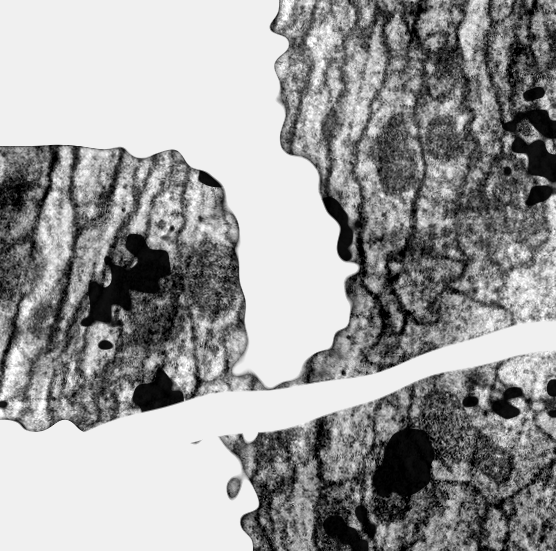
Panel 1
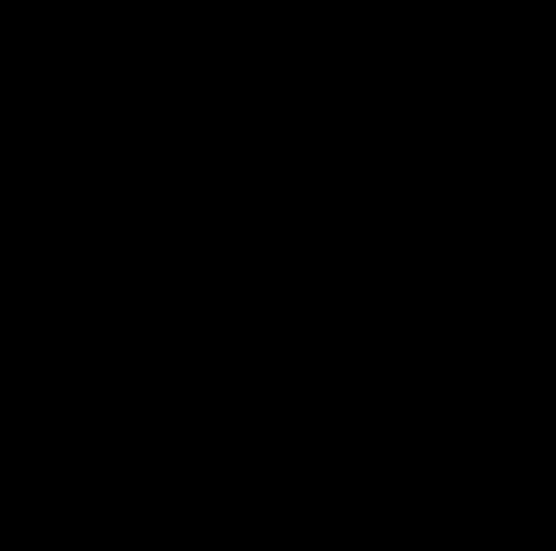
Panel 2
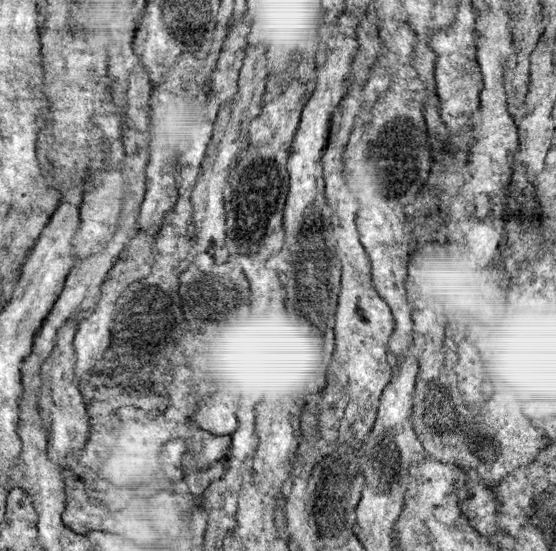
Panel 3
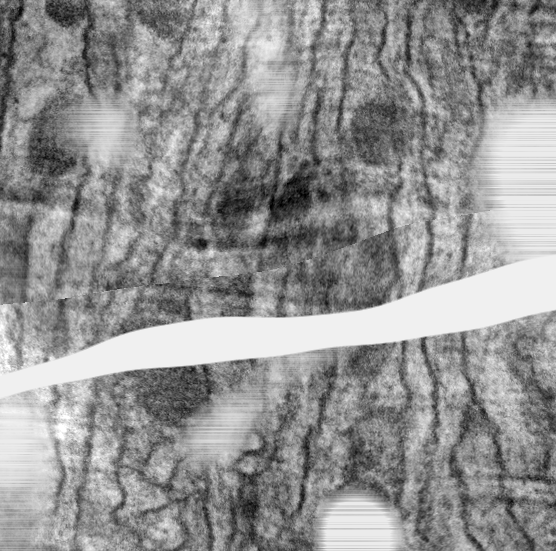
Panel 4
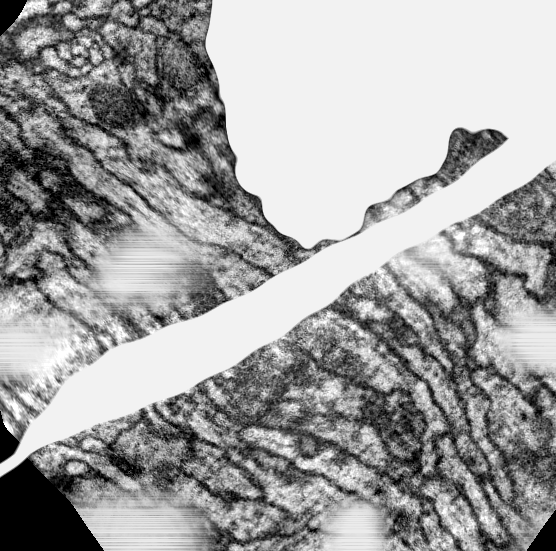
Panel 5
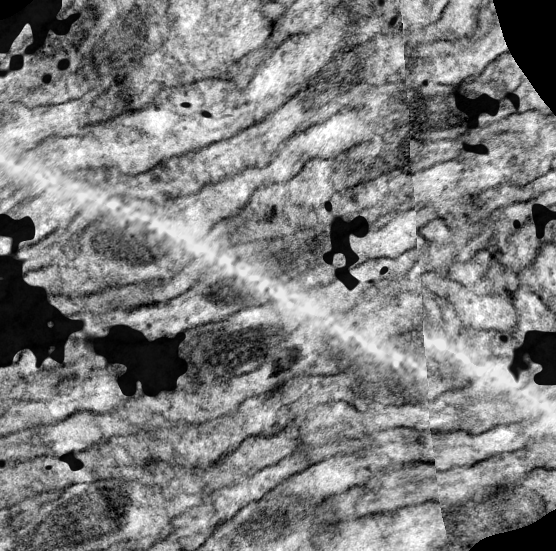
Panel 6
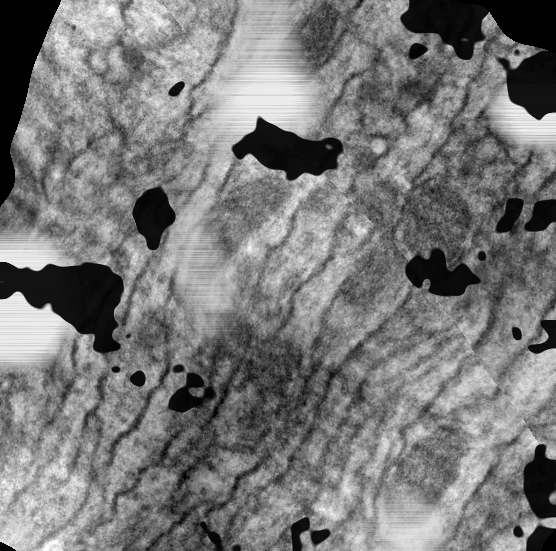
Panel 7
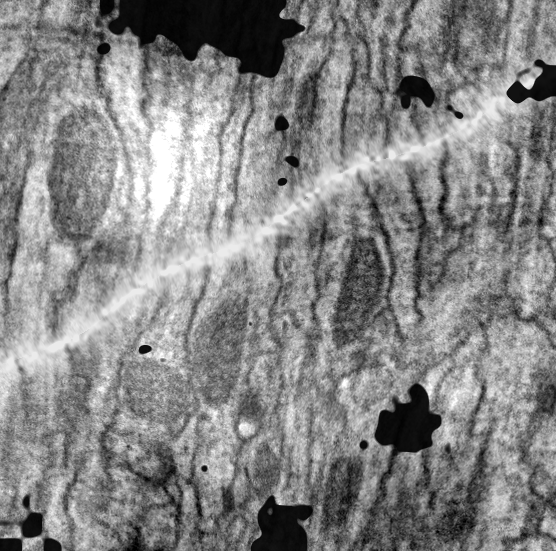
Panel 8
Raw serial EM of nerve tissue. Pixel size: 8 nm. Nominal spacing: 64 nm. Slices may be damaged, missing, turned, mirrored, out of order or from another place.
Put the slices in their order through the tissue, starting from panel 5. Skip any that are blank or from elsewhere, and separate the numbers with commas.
5, 8, 7, 4, 6, 3, 1

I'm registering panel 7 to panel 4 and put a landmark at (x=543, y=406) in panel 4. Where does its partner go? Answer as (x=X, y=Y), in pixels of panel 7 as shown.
(x=133, y=80)

